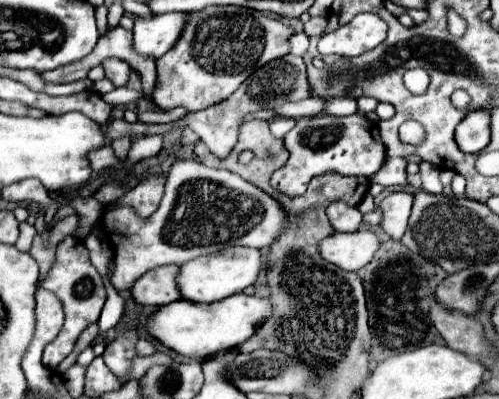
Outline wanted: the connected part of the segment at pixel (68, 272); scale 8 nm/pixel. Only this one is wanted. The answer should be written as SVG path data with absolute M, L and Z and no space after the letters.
M76 237L64 239L64 243L56 251L56 263L54 263L54 267L50 269L50 273L46 275L46 279L40 285L44 289L52 291L62 301L64 315L66 315L64 317L64 327L62 327L60 335L52 343L48 343L44 347L42 363L44 363L44 367L48 367L48 369L54 371L60 365L60 361L70 355L70 351L74 349L80 333L88 325L92 325L92 323L98 321L100 311L102 311L104 301L106 301L106 289L104 289L102 277L98 275L98 271L90 263L90 255L88 255L88 249L86 249L84 241L80 241Z

